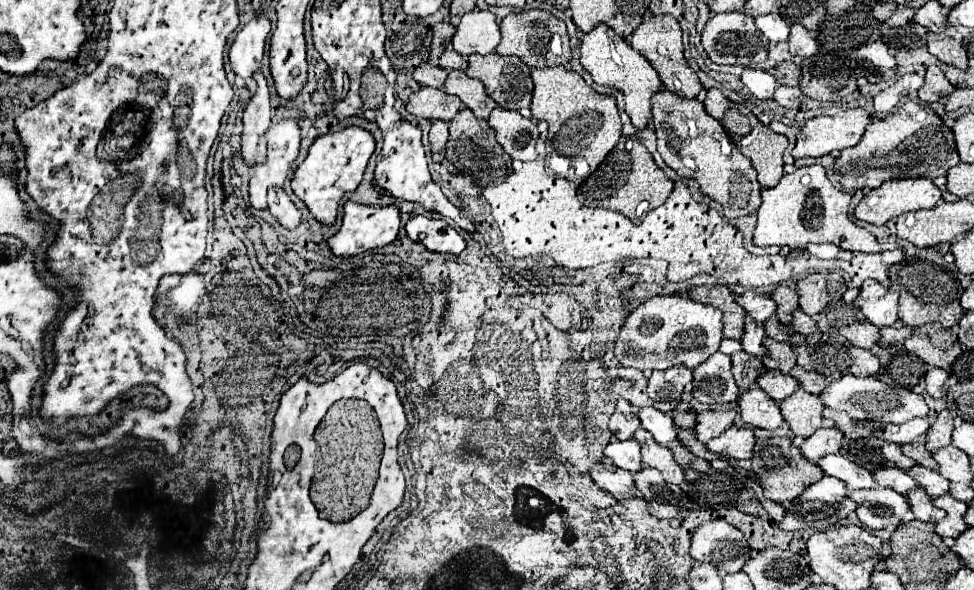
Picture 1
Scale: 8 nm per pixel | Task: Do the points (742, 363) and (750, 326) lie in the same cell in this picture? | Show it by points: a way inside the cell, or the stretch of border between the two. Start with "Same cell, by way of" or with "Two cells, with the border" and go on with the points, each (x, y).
Two cells, with the border (741, 350), (743, 350), (743, 352), (746, 352), (747, 354), (750, 354), (751, 356), (761, 359)

